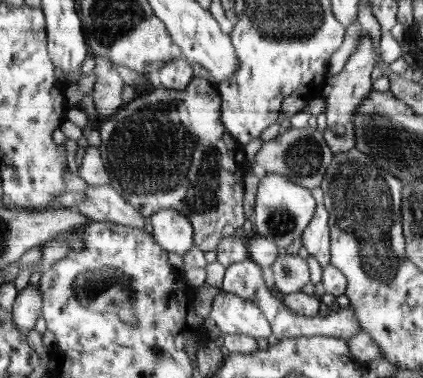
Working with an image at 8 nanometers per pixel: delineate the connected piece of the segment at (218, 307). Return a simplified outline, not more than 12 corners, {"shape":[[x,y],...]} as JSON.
{"shape":[[225,291],[204,319],[210,340],[272,327],[256,303]]}

